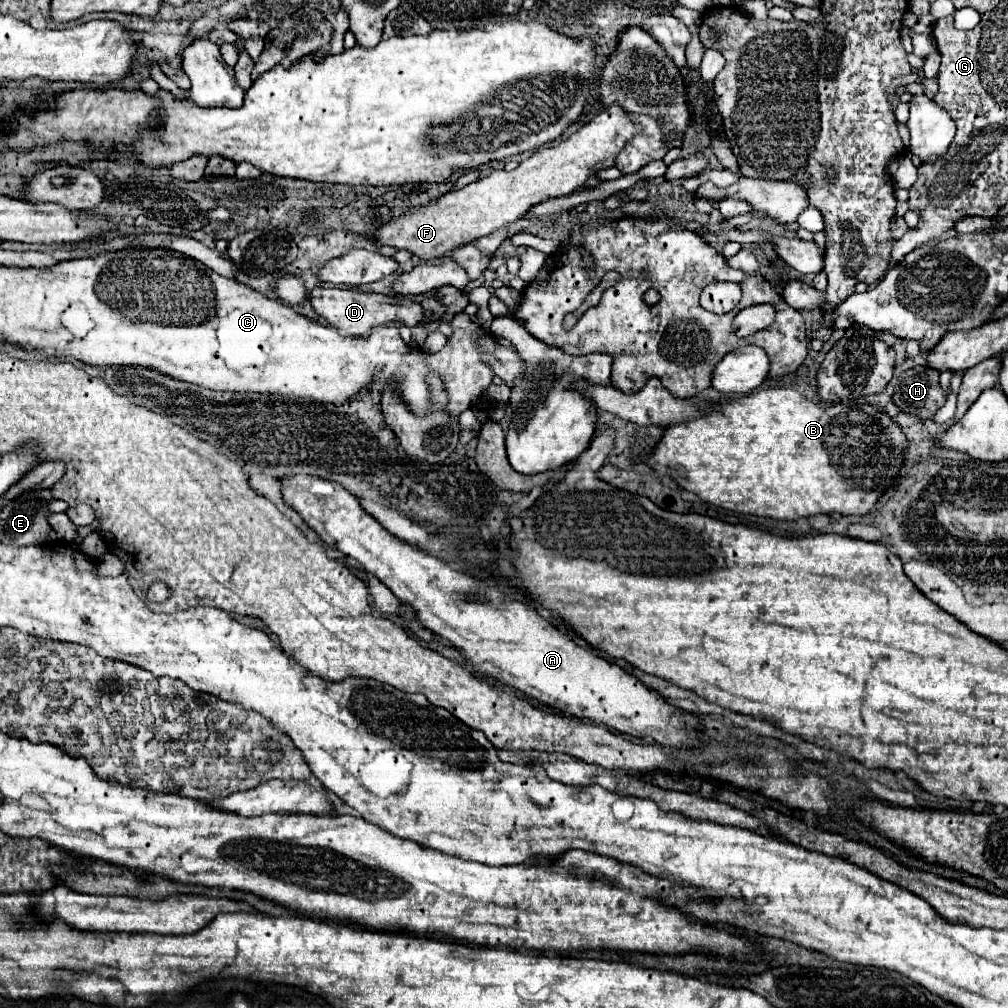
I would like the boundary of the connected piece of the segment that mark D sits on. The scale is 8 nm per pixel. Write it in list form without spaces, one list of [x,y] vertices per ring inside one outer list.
[[[316,286],[310,290],[308,296],[314,312],[322,316],[330,326],[338,328],[346,336],[366,336],[372,326],[390,322],[390,320],[400,320],[408,326],[414,326],[420,322],[422,316],[422,306],[410,300],[400,300],[396,296],[384,296],[384,294],[374,294],[374,292],[360,292],[354,288],[338,288],[338,286]]]

